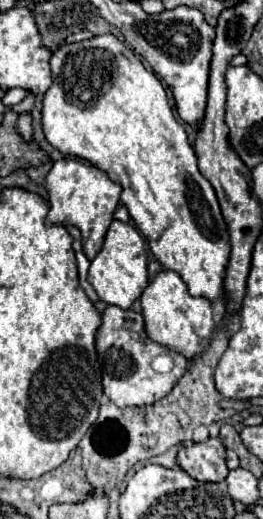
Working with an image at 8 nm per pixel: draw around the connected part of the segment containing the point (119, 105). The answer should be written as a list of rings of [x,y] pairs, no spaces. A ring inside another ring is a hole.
[[[106,33],[106,35],[98,35],[98,37],[92,37],[92,39],[86,39],[86,41],[80,41],[80,43],[64,43],[60,45],[54,53],[52,53],[52,59],[50,59],[50,67],[52,67],[52,75],[54,75],[54,83],[52,87],[44,93],[44,101],[42,101],[42,129],[44,129],[44,135],[48,139],[48,143],[52,147],[56,147],[62,155],[68,155],[68,157],[78,157],[78,159],[84,159],[88,163],[92,163],[94,167],[102,169],[104,173],[108,173],[108,177],[116,183],[122,185],[122,203],[128,207],[130,211],[130,217],[134,219],[136,227],[142,231],[142,235],[148,239],[148,245],[152,249],[152,253],[156,255],[156,259],[162,263],[164,269],[172,269],[176,271],[184,283],[188,285],[188,291],[194,295],[194,297],[208,297],[210,301],[214,301],[216,297],[222,295],[222,281],[224,281],[224,269],[226,269],[226,263],[228,263],[228,255],[230,255],[230,243],[228,243],[228,231],[226,231],[226,223],[222,219],[222,213],[220,213],[220,205],[218,205],[218,199],[214,195],[214,189],[212,185],[208,183],[208,179],[204,179],[198,171],[198,165],[196,165],[196,153],[192,149],[192,145],[188,143],[188,137],[186,137],[186,131],[184,127],[174,119],[172,115],[172,109],[170,109],[170,103],[168,103],[168,97],[166,97],[166,91],[162,87],[162,83],[156,79],[154,73],[146,71],[146,67],[142,65],[142,61],[134,55],[134,51],[126,49],[126,45],[112,33]]]

